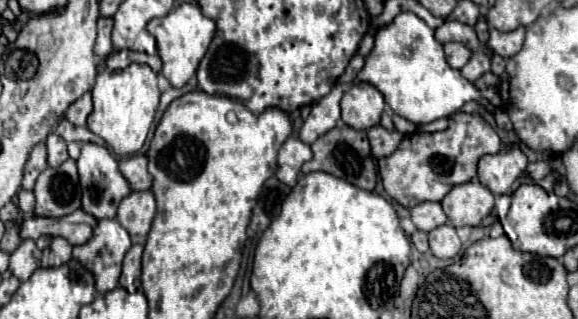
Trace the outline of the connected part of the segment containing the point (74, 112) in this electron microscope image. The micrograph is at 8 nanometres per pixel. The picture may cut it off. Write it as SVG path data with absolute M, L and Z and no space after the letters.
M85 92L77 102L73 102L67 112L65 112L65 118L69 122L73 122L75 126L85 126L87 124L87 116L91 114L93 110L93 102L91 102L91 92Z

